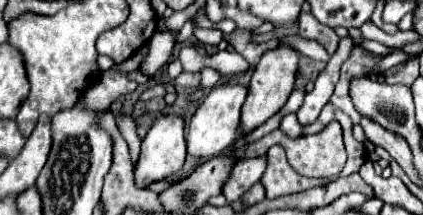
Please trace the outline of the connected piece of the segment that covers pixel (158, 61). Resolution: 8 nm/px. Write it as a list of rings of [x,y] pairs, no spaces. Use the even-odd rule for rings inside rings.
[[[156,31],[150,39],[150,53],[142,63],[142,71],[146,75],[156,75],[156,71],[168,63],[178,33],[176,31]]]

